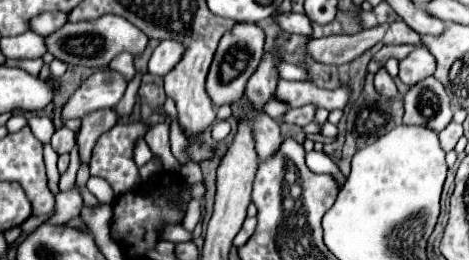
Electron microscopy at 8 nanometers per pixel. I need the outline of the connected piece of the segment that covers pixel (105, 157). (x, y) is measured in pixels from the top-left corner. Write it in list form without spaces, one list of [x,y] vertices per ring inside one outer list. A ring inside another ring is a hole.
[[[117,123],[111,131],[103,133],[99,137],[99,141],[95,143],[93,147],[93,153],[91,153],[91,175],[97,175],[97,177],[103,177],[111,183],[115,195],[123,195],[123,193],[129,193],[129,191],[137,191],[139,185],[141,185],[141,177],[139,177],[139,169],[133,161],[133,145],[139,137],[143,137],[147,131],[147,125],[143,123]]]

